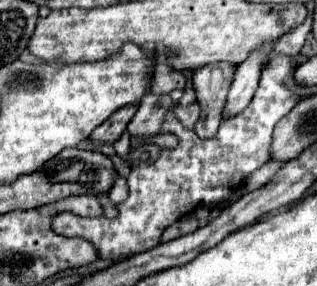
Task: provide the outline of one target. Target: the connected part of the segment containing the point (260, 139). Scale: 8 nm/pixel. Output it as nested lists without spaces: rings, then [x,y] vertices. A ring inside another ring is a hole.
[[[276,56],[262,72],[260,86],[248,108],[236,118],[222,120],[218,136],[212,140],[200,140],[194,130],[184,128],[176,120],[174,112],[168,112],[162,132],[178,134],[180,144],[174,150],[162,150],[160,158],[154,164],[142,162],[140,166],[132,168],[128,176],[130,196],[124,204],[118,206],[116,220],[108,220],[106,216],[82,218],[72,212],[62,212],[54,216],[52,228],[68,238],[78,236],[92,242],[102,260],[116,260],[122,256],[126,258],[130,254],[152,250],[160,244],[160,236],[170,224],[194,212],[198,206],[206,204],[212,208],[234,196],[236,186],[240,188],[242,180],[248,174],[268,162],[272,130],[276,122],[286,116],[292,106],[296,106],[298,96],[294,94],[292,86],[284,84],[292,74],[292,62],[292,58]]]

